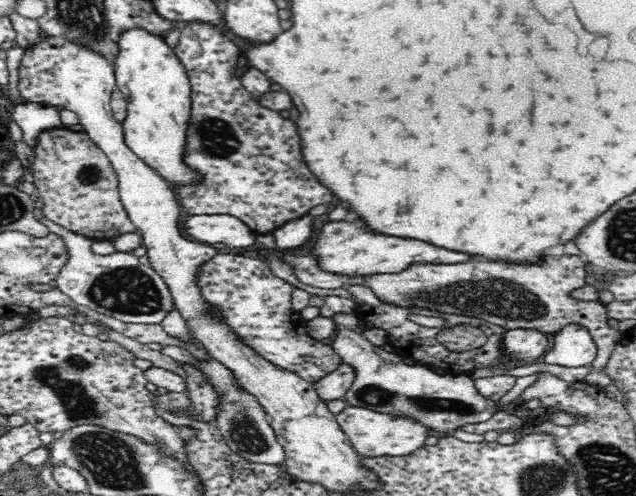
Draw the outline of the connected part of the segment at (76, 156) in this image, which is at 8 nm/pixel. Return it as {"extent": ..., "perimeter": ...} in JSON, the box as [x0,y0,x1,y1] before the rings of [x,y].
{"extent":[31,127,136,241],"perimeter":[[[66,127],[45,130],[33,148],[35,159],[31,168],[35,197],[42,198],[43,216],[63,228],[94,241],[113,240],[135,232],[136,226],[122,205],[118,178],[107,155],[85,132]]]}

